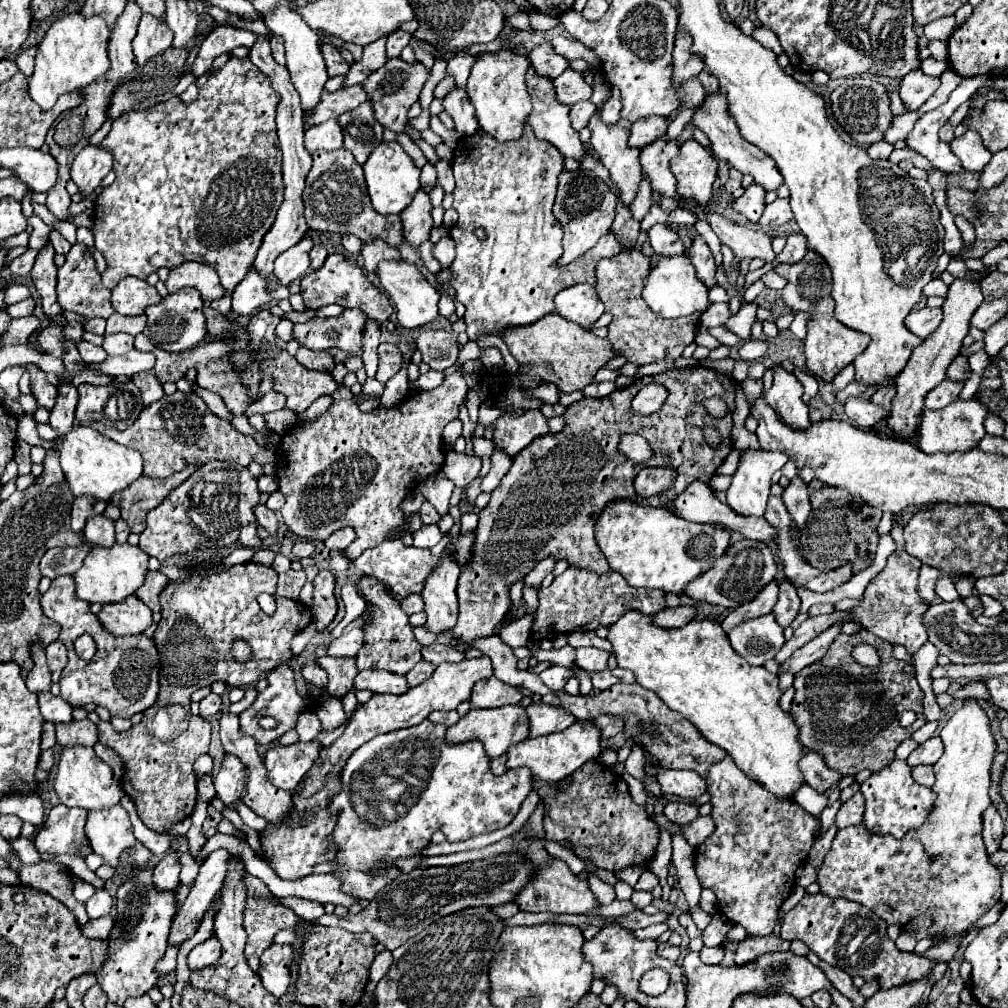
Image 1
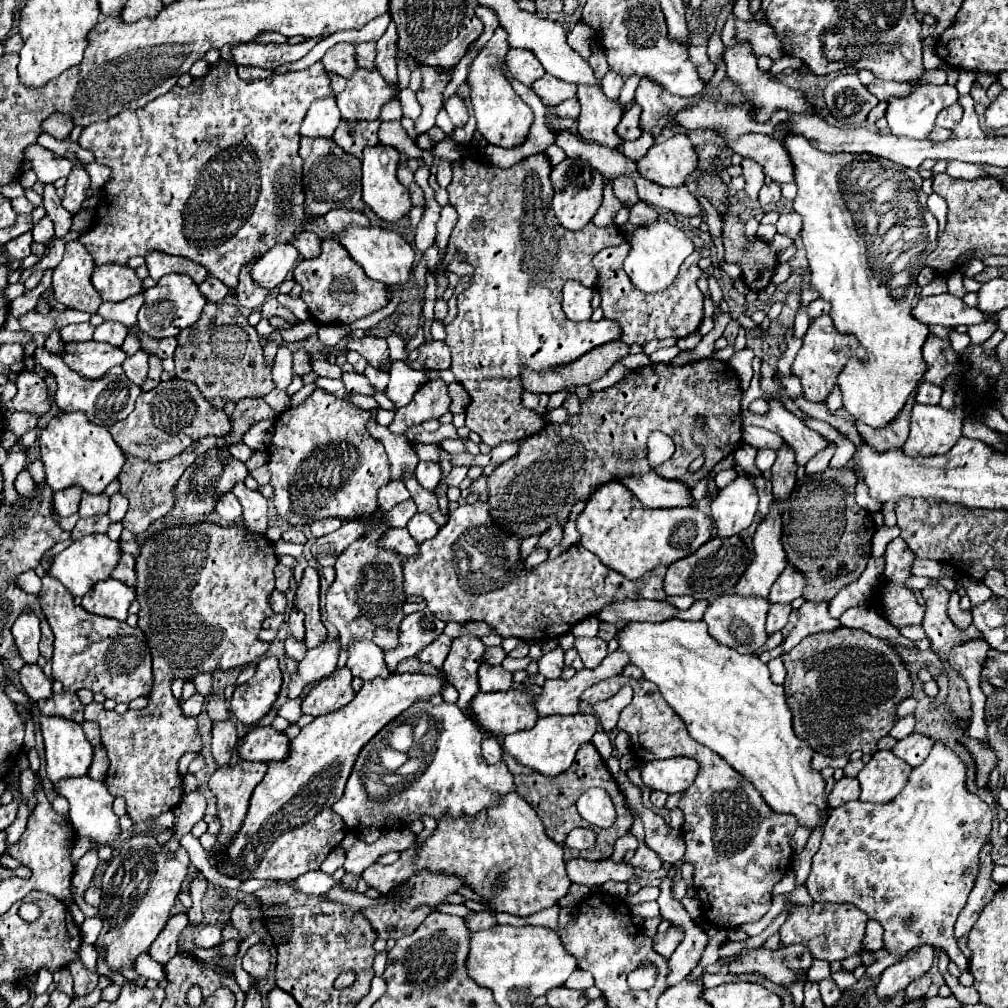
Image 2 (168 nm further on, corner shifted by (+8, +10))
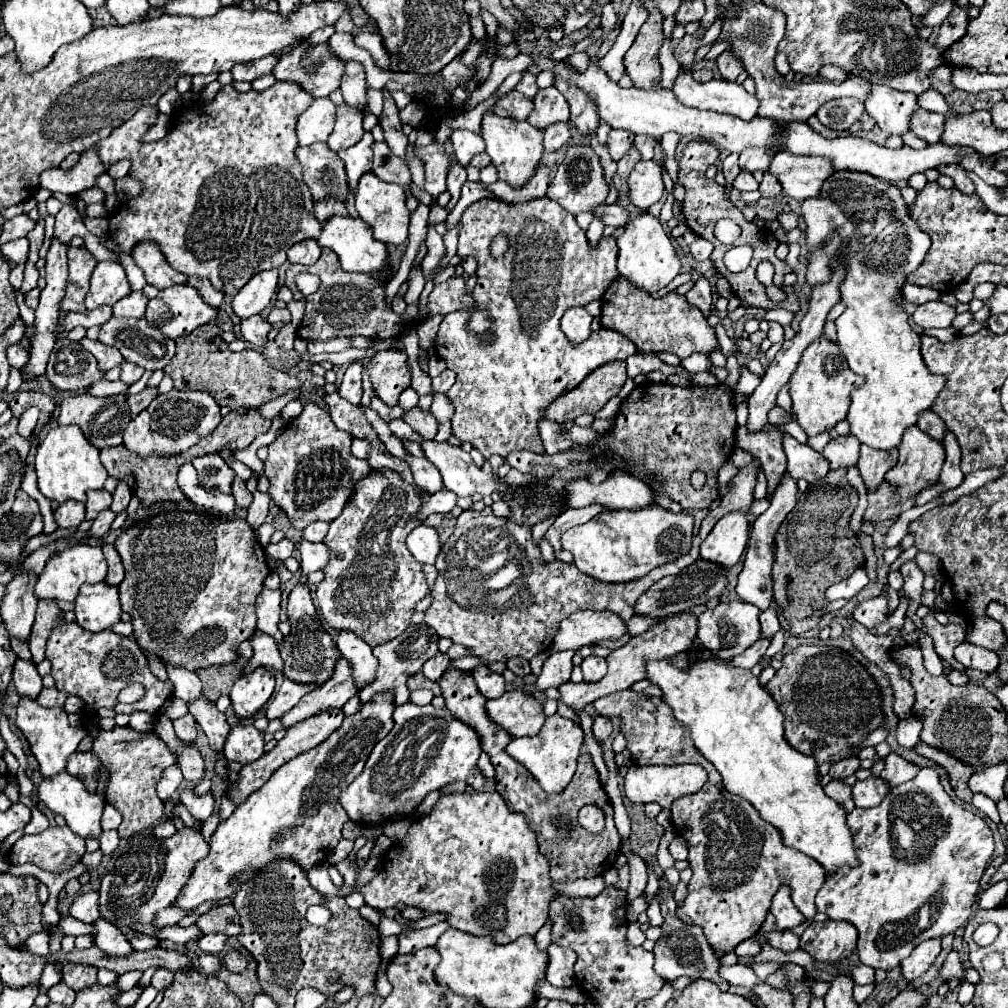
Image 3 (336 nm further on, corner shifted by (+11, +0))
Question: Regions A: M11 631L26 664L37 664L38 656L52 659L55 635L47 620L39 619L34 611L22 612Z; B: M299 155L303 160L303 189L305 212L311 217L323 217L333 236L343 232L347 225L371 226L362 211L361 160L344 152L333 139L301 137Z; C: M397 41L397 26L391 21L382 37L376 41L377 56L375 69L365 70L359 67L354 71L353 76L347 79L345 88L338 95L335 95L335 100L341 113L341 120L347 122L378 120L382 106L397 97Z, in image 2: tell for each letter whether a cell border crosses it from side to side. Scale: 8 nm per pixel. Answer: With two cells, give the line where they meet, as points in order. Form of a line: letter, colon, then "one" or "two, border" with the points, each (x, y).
A: two, border (41, 619), (39, 622), (40, 638), (38, 642), (38, 650), (41, 655)
B: two, border (361, 212), (350, 207), (336, 206), (323, 217)
C: two, border (375, 69), (385, 80), (395, 86)

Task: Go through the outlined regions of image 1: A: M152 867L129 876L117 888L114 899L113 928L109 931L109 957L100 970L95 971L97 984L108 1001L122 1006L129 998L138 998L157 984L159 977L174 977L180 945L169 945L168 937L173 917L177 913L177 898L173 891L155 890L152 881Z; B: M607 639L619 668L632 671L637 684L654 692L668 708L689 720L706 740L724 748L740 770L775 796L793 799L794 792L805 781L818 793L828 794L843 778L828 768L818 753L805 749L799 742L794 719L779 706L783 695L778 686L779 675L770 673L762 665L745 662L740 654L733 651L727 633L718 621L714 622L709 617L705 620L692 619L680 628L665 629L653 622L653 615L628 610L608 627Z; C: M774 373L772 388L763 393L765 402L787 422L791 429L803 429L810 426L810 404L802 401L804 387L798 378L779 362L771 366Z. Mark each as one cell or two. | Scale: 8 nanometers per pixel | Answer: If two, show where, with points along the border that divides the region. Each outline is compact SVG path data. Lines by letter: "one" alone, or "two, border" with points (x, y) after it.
A: two, border (168, 944), (163, 955), (154, 965), (154, 970), (159, 976)
B: two, border (805, 749), (797, 762), (799, 771), (805, 780)
C: one

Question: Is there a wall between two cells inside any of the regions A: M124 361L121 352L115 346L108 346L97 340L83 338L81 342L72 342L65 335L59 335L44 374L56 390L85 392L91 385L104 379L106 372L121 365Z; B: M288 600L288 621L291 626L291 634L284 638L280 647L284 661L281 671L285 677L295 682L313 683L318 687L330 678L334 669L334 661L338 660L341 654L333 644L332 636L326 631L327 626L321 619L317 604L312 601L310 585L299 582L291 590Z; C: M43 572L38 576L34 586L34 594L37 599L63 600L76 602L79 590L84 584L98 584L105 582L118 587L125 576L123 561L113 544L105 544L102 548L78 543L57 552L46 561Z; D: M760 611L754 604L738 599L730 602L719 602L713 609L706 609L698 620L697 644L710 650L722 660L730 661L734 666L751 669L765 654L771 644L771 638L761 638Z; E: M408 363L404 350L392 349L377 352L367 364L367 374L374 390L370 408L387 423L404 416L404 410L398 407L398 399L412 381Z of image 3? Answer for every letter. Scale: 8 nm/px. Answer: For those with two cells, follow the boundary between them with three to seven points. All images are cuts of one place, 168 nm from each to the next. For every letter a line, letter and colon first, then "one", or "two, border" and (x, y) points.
A: two, border (79, 343), (95, 358), (96, 364), (105, 372)
B: one
C: two, border (102, 548), (102, 554), (107, 565), (104, 581)
D: two, border (760, 638), (743, 652), (729, 660)
E: two, border (374, 395), (388, 405), (397, 405)

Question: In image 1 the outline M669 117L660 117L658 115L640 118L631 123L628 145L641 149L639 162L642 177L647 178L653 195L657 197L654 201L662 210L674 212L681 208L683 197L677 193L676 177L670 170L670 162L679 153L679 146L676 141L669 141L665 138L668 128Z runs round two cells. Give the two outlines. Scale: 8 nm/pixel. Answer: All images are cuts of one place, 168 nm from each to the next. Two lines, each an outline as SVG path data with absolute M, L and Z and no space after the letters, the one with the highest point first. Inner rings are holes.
M658 115L640 118L631 123L628 145L638 149L649 146L649 143L665 136L668 128L669 117Z
M662 136L649 143L649 146L643 146L639 156L642 177L647 178L653 195L657 197L654 202L666 212L681 208L683 200L677 193L676 177L670 170L670 162L679 153L676 143Z

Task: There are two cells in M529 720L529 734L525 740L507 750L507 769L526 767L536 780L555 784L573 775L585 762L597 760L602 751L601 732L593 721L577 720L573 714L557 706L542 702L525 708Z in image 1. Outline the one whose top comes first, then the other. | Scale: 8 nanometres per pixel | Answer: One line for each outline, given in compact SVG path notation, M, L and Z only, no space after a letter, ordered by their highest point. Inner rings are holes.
M542 702L530 704L525 708L525 711L529 720L529 738L539 738L562 732L577 720L567 710Z
M576 720L572 726L548 736L526 737L522 742L510 746L507 750L507 769L526 767L532 771L536 780L555 784L573 775L585 762L597 760L602 751L601 732L593 721Z

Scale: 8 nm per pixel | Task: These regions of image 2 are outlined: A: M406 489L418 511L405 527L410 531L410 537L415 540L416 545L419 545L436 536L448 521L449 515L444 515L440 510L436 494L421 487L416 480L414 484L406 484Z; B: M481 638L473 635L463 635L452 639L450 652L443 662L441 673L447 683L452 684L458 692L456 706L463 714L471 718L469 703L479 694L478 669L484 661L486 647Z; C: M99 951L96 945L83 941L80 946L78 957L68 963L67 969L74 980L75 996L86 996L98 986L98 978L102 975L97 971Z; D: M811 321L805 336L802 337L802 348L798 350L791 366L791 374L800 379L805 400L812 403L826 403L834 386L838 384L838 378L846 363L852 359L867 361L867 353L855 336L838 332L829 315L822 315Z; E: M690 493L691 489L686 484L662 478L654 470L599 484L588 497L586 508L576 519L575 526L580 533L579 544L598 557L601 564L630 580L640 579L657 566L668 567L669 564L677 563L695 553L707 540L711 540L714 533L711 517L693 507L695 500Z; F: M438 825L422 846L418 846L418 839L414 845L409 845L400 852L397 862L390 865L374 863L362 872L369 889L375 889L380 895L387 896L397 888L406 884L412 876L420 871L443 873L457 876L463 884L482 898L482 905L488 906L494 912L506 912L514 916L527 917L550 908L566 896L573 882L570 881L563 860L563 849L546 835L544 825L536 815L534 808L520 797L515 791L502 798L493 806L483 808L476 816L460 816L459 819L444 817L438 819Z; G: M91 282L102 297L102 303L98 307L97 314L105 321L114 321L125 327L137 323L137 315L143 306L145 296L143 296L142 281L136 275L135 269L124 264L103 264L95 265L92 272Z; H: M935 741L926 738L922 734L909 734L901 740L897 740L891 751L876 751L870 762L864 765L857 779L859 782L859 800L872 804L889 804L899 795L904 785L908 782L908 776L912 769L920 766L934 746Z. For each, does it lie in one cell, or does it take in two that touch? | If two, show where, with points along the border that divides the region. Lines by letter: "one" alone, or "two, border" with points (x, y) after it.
A: two, border (417, 512), (427, 513), (441, 526)
B: one
C: two, border (78, 956), (88, 968), (99, 977)
D: one
E: two, border (616, 481), (619, 481), (648, 507), (692, 506)
F: one
G: two, border (142, 293), (130, 295), (119, 301), (103, 301)
H: two, border (891, 750), (902, 759), (913, 768)

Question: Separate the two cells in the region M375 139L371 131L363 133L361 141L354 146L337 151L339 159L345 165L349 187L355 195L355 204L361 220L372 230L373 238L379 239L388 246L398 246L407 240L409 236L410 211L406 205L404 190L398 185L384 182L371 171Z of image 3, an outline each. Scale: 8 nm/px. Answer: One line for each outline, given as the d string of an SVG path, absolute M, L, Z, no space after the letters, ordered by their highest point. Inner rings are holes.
M371 131L363 133L361 141L357 142L354 146L344 148L337 151L339 159L341 159L345 165L347 173L347 181L351 191L356 190L359 179L362 174L366 174L371 171L373 153L373 143L375 139L371 135Z
M370 171L362 174L353 192L358 215L372 230L373 238L379 239L385 245L401 248L409 236L410 226L410 211L406 205L404 190L398 185L384 182Z

